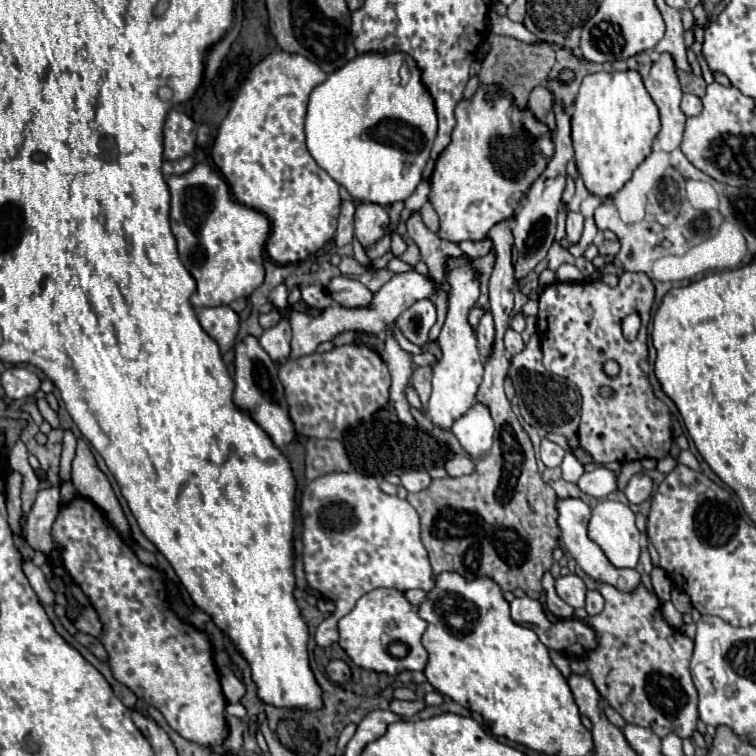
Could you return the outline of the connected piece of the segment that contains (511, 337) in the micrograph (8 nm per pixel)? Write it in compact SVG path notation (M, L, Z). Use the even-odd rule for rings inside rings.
M509 327L507 333L505 333L505 349L507 349L511 355L515 355L515 353L523 351L523 347L525 347L525 345L523 345L521 335Z

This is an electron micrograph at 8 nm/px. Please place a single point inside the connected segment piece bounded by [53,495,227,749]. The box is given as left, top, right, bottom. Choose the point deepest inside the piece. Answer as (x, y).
(169, 663)

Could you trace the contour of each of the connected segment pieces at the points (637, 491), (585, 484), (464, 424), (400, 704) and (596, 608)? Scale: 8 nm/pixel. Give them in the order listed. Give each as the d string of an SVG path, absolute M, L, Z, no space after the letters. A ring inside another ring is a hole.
M645 473L633 475L631 481L625 487L625 497L629 499L629 503L643 503L651 497L653 491L653 483Z
M597 467L589 473L583 473L577 485L583 493L597 499L605 499L607 495L617 491L617 473L607 467Z
M475 403L461 419L453 423L451 431L469 455L483 457L485 453L491 451L495 425L485 405Z
M393 699L389 703L389 711L397 713L399 717L405 717L405 719L415 717L415 713L419 713L421 709L425 709L425 705L421 701L397 701L397 699Z
M587 591L587 605L585 605L585 611L589 615L597 615L603 611L603 597L599 591Z

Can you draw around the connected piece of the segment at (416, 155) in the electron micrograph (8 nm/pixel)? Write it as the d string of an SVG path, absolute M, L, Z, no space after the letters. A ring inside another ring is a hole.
M365 53L357 55L313 89L307 107L305 133L311 157L339 185L343 185L353 199L387 207L391 203L405 201L419 185L421 171L429 159L429 151L437 135L437 115L433 99L423 87L419 69L411 57L405 53ZM403 63L411 69L411 79L407 85L401 85L399 79L399 69Z

